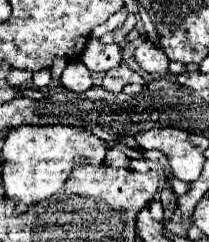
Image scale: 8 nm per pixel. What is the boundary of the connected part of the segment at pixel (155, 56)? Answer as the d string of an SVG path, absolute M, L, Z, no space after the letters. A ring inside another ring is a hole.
M151 40L143 42L137 50L135 50L135 60L139 62L139 66L145 72L153 72L153 74L167 74L169 68L169 60L161 50L155 50L155 46L151 46Z

